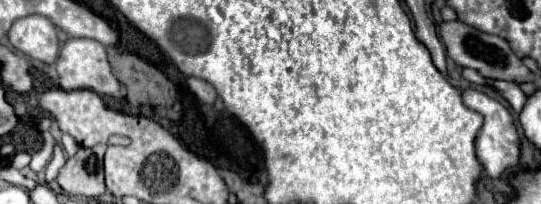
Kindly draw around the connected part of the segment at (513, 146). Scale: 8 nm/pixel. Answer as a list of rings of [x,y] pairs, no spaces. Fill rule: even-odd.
[[[465,89],[463,91],[463,103],[469,109],[479,111],[485,117],[483,131],[479,131],[479,135],[475,139],[477,155],[479,155],[479,161],[483,163],[485,173],[489,177],[501,177],[507,167],[519,165],[519,159],[521,159],[521,139],[519,139],[519,133],[517,133],[517,127],[515,127],[515,119],[507,111],[507,107],[501,105],[495,97],[489,97],[489,95],[473,91],[473,89]]]

